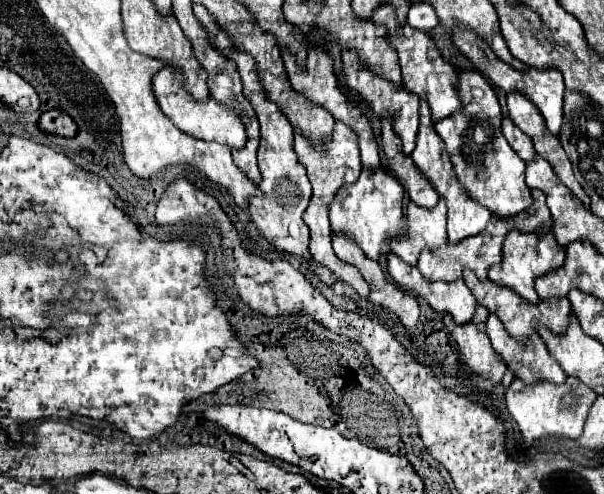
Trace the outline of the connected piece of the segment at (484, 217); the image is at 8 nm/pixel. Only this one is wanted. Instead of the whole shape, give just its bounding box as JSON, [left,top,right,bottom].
[410,98,490,242]

